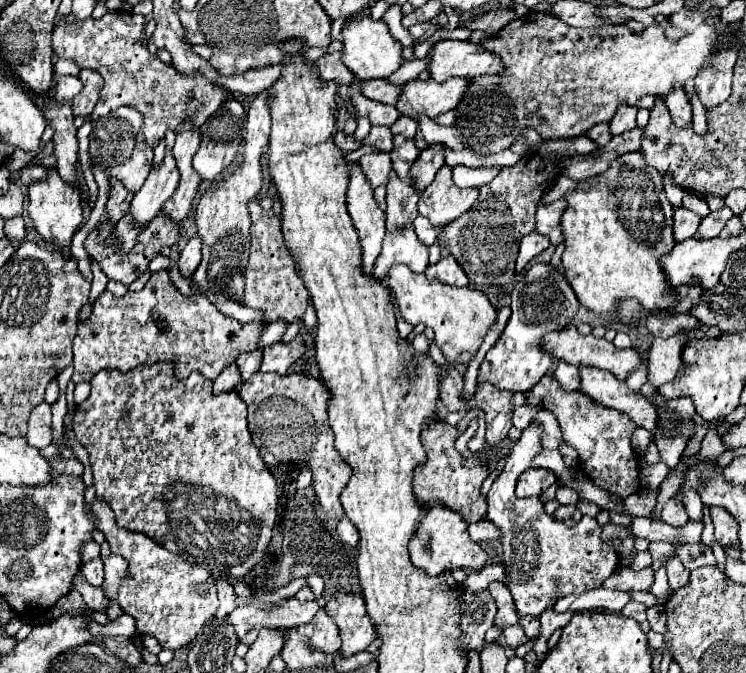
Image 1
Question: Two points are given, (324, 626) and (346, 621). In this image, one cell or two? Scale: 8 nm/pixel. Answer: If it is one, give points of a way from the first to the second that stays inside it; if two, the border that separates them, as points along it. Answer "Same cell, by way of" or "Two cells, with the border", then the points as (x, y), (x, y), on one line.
Two cells, with the border (324, 609), (333, 618), (339, 629), (342, 646), (338, 652)

